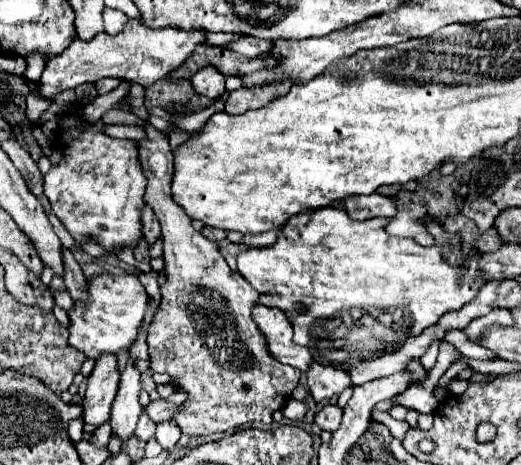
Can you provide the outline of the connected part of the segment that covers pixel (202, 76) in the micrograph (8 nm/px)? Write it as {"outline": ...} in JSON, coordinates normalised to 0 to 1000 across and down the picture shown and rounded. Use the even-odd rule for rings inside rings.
{"outline":[[[392,144],[369,166],[365,178],[376,204],[418,213],[430,200],[430,174],[434,174],[430,161],[418,161],[418,153],[407,153],[407,144]]]}

